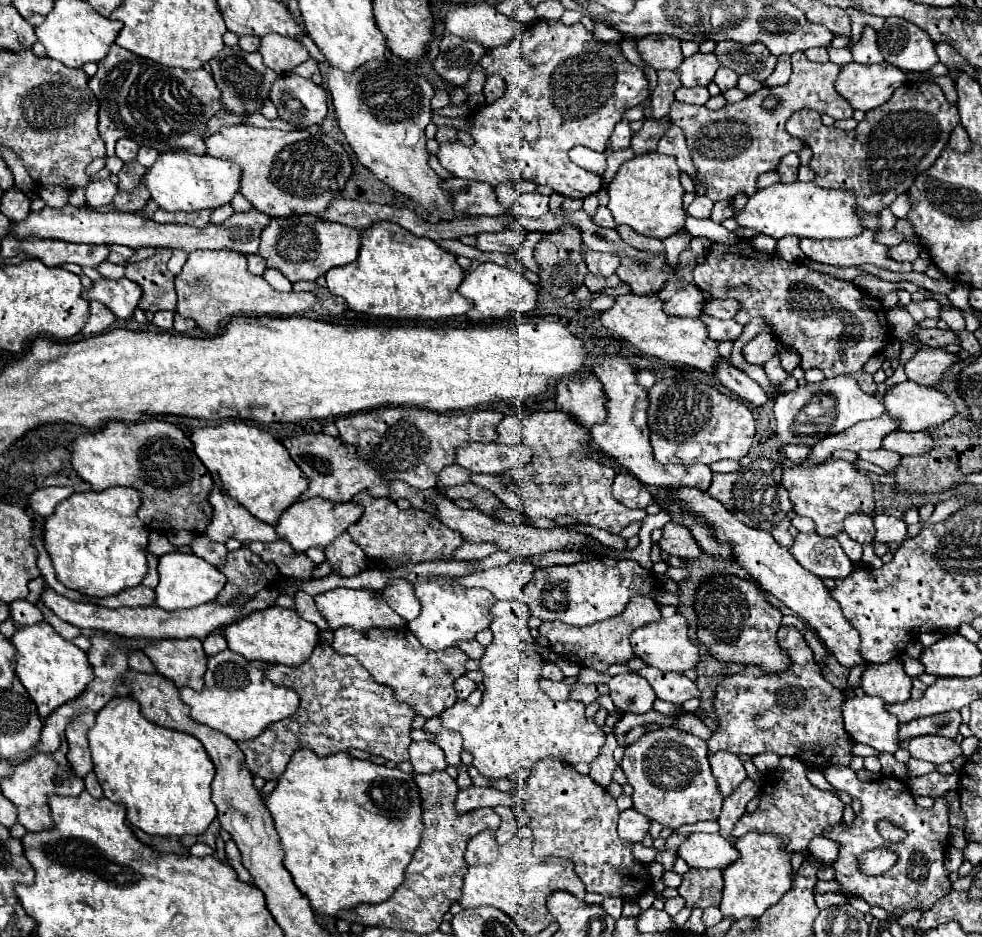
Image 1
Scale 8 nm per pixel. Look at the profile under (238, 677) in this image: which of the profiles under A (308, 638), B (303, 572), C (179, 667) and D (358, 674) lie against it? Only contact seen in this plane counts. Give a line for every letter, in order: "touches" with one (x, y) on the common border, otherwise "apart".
A: touches (239, 653)
B: apart
C: touches (203, 679)
D: touches (279, 720)

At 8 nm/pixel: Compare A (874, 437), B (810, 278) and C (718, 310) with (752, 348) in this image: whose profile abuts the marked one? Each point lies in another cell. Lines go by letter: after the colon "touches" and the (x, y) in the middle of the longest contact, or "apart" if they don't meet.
A: apart
B: touches (776, 338)
C: apart

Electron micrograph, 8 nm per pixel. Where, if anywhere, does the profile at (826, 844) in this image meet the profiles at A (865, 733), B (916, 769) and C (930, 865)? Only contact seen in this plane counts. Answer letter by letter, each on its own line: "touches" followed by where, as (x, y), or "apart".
A: apart
B: apart
C: touches (839, 847)

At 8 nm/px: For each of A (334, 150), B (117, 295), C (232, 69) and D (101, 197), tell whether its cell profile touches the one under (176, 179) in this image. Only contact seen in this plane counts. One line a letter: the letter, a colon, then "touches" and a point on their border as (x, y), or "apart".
A: touches (231, 163)
B: apart
C: apart
D: apart

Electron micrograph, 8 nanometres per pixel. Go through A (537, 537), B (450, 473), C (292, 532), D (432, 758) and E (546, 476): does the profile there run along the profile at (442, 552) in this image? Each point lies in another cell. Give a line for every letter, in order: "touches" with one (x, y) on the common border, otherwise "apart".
A: touches (449, 527)
B: apart
C: touches (359, 518)
D: apart
E: apart

